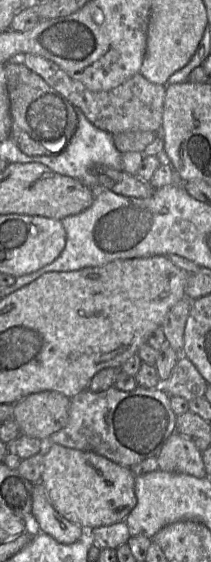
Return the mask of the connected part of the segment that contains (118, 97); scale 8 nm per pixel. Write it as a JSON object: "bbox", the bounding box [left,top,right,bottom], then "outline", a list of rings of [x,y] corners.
{"bbox":[20,54,165,135],"outline":[[[25,54],[20,57],[27,68],[59,92],[74,108],[79,108],[96,128],[111,135],[136,131],[160,132],[165,85],[153,84],[140,74],[136,74],[114,89],[95,92],[87,89],[81,82],[72,79],[57,64],[44,57],[33,54]]]}

